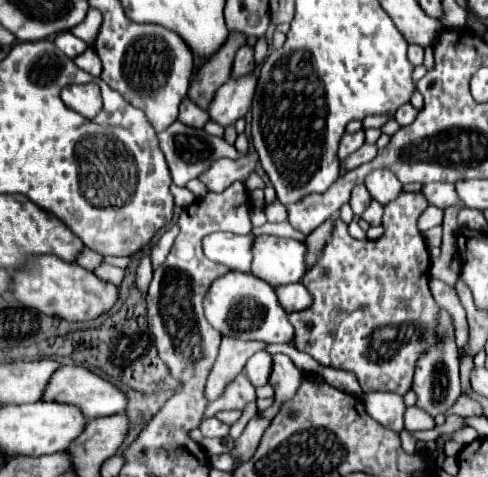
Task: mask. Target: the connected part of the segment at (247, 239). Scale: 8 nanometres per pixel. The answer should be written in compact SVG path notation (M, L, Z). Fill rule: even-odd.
M211 233L203 239L203 251L211 261L227 265L233 271L251 271L255 235Z

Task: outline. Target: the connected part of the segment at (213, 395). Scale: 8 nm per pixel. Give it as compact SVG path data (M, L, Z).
M223 337L221 347L219 347L219 355L215 359L215 365L209 373L209 377L207 377L205 399L215 401L217 397L221 397L221 393L225 391L229 381L233 381L233 377L237 377L243 371L247 359L263 347L265 347L265 343Z

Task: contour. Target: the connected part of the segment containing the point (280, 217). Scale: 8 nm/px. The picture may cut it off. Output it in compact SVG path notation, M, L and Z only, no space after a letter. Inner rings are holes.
M273 201L273 203L265 205L265 215L267 215L269 223L285 221L287 219L287 209L285 209L285 205L281 201Z

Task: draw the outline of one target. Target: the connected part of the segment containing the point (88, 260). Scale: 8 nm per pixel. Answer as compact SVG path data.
M83 247L81 255L77 255L77 265L81 265L83 269L89 269L91 271L91 269L95 269L101 263L103 263L103 257L99 253L87 249L87 247Z

